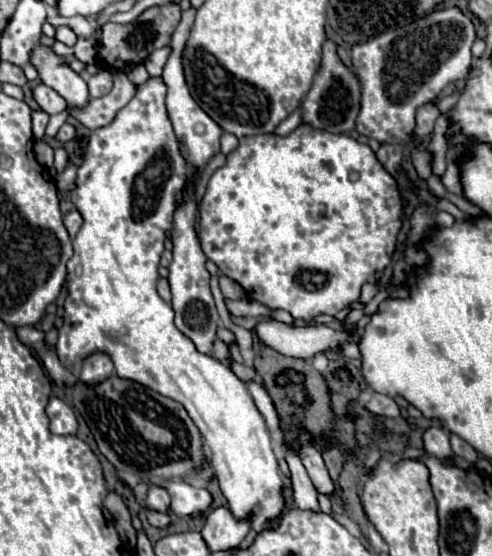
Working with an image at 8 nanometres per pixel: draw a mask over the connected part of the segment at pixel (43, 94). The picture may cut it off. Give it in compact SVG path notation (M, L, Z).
M39 83L35 89L33 89L33 97L37 101L37 105L47 113L47 115L55 115L55 113L61 113L67 105L65 105L65 99L53 91L51 87L47 87L45 83Z

